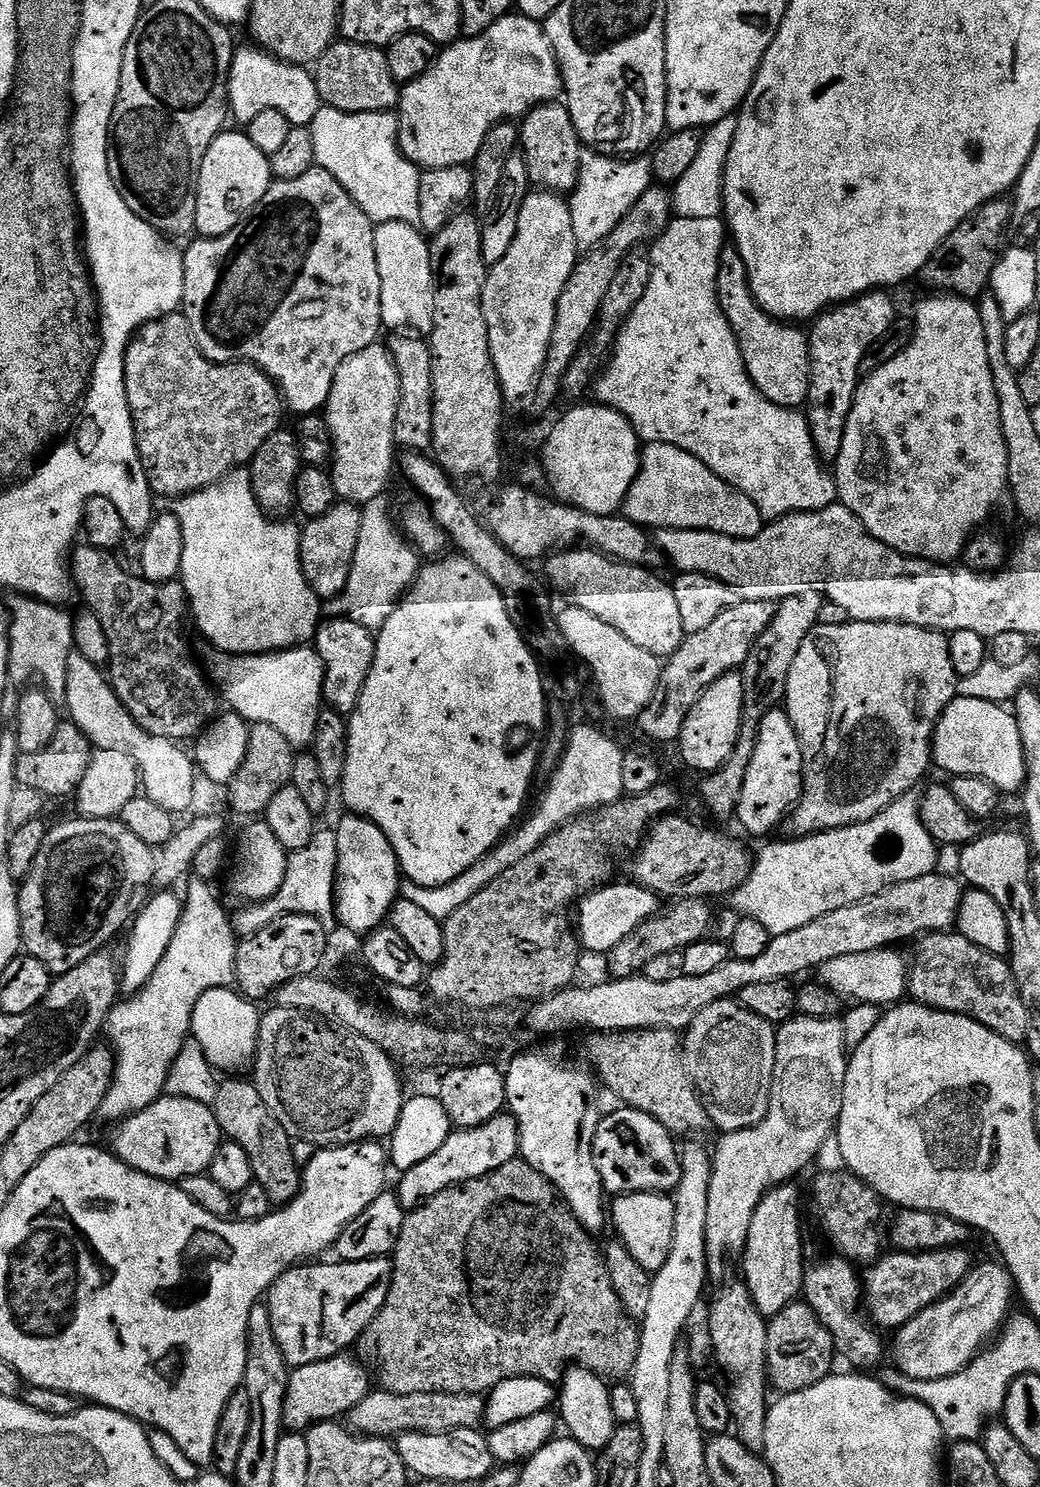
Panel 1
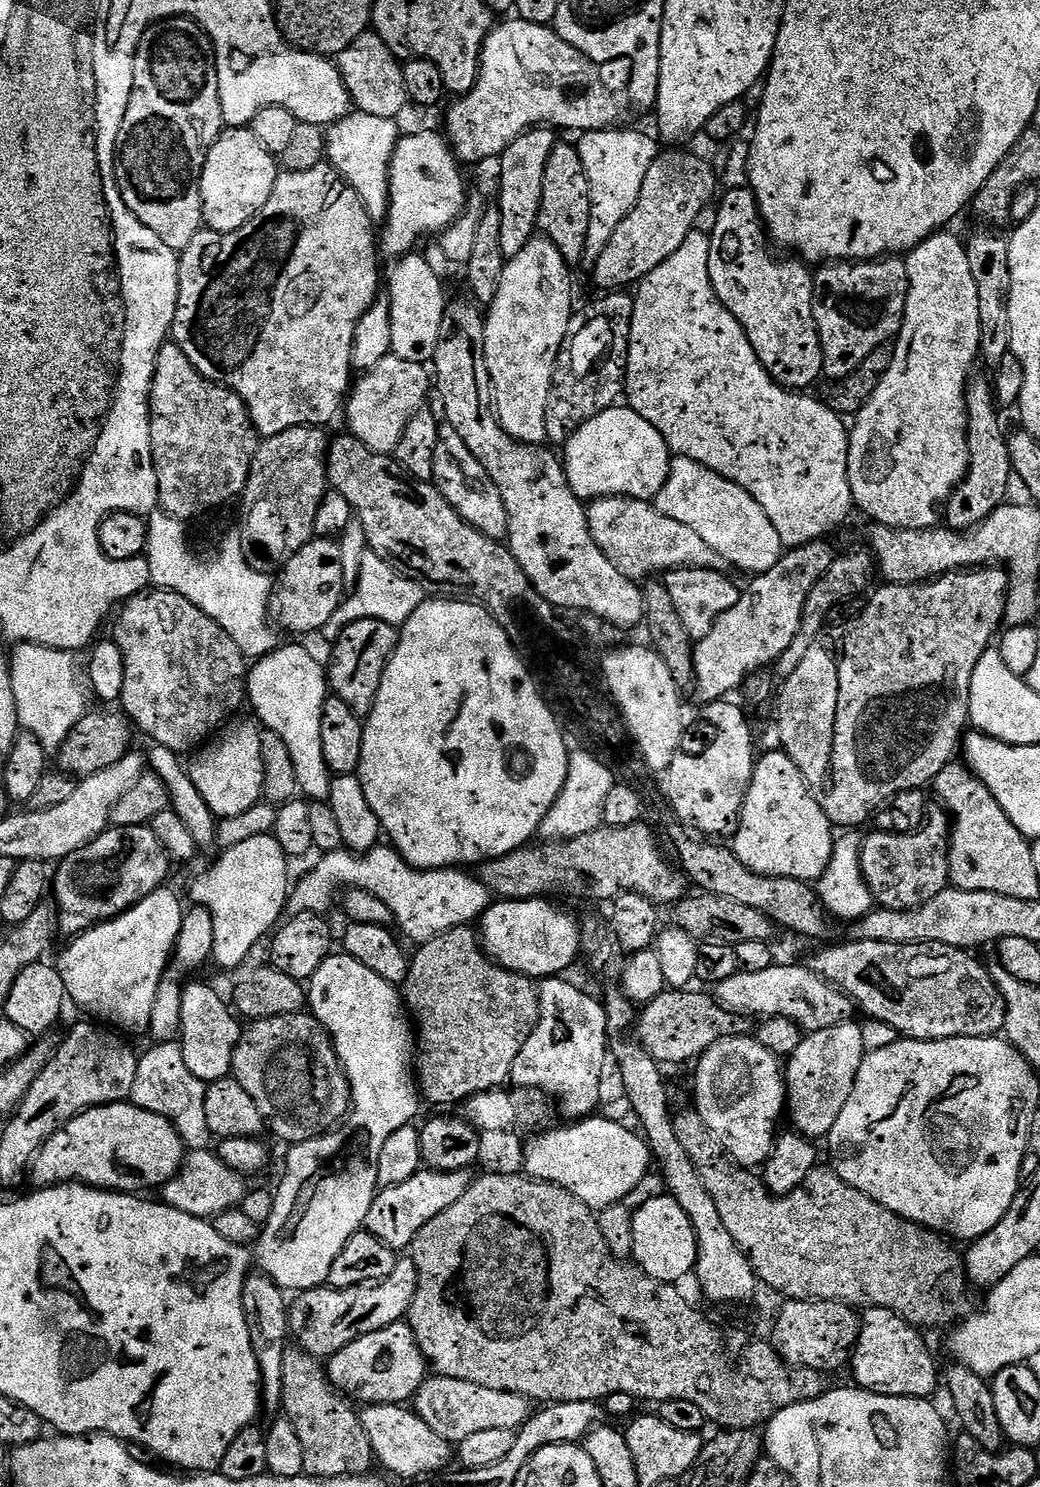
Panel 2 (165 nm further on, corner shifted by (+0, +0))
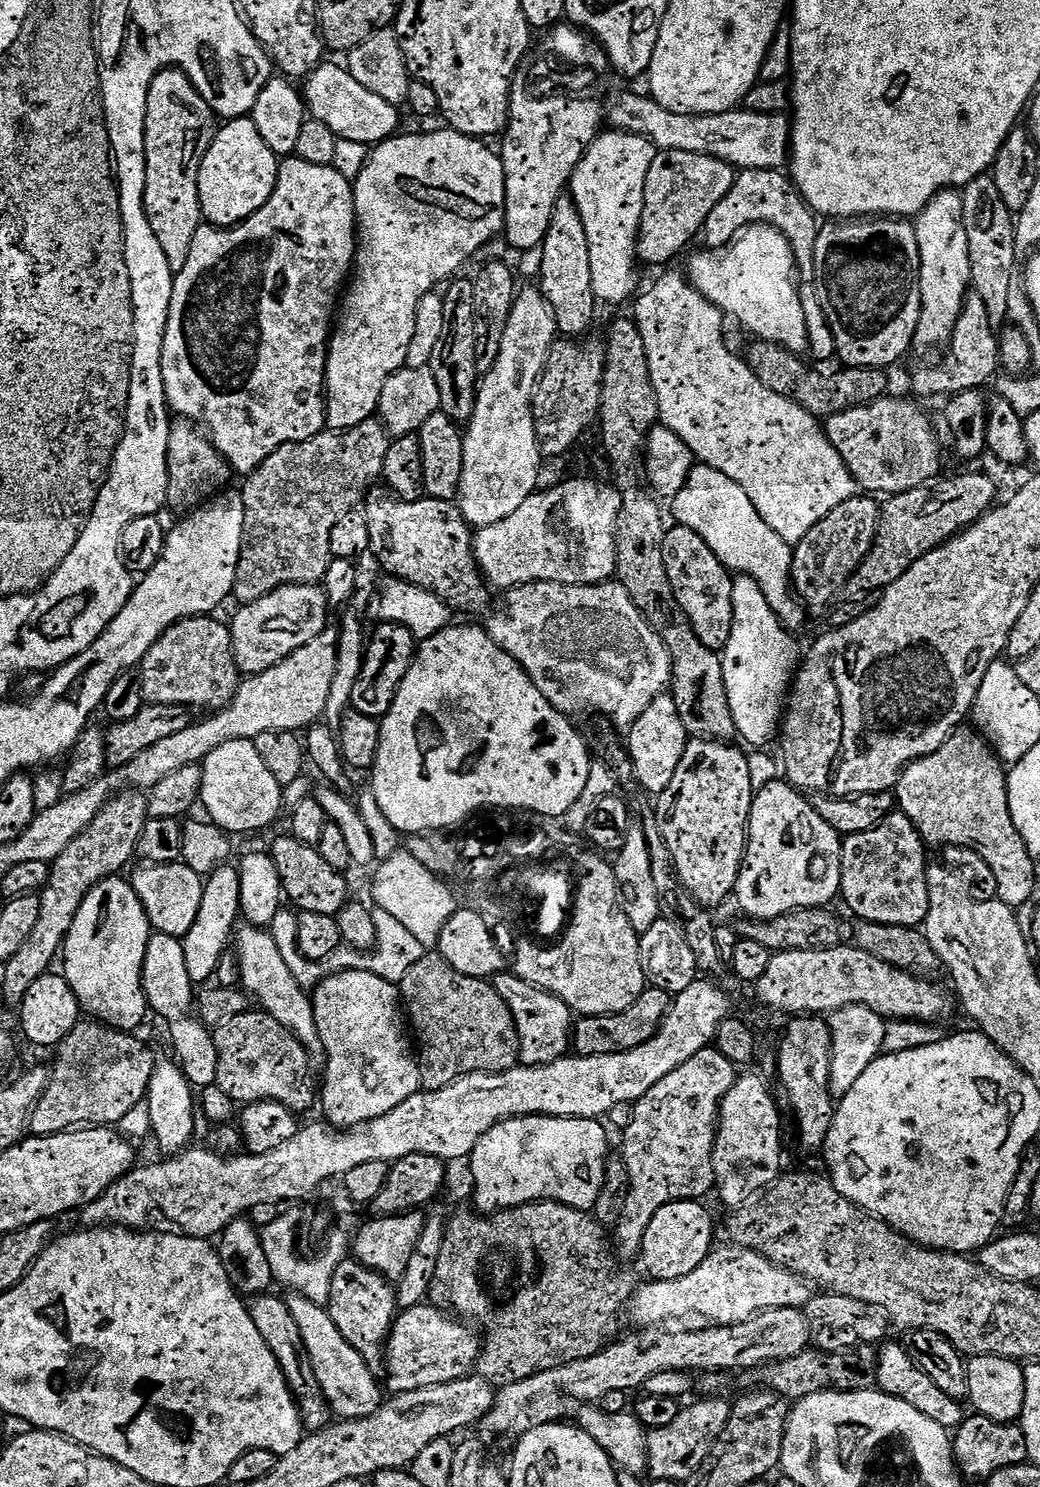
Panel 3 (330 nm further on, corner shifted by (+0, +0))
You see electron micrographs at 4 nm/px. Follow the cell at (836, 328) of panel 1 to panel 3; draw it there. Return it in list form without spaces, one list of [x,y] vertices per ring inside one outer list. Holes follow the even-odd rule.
[[[853,218],[851,220],[833,219],[831,222],[825,223],[818,234],[818,242],[814,246],[814,270],[816,271],[816,289],[818,290],[818,298],[822,302],[822,310],[826,310],[826,318],[830,330],[834,330],[834,342],[836,343],[836,356],[841,365],[849,368],[882,368],[891,369],[891,364],[896,364],[908,352],[908,347],[913,347],[916,339],[916,327],[918,326],[918,318],[920,317],[920,251],[918,250],[918,238],[916,237],[916,225],[904,218]]]

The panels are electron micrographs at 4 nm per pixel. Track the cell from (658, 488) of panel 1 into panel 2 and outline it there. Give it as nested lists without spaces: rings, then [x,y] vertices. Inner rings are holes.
[[[676,456],[673,459],[666,486],[662,486],[654,503],[657,510],[666,514],[666,518],[674,518],[674,522],[690,526],[690,530],[695,530],[702,537],[702,542],[706,542],[706,546],[713,548],[731,567],[733,564],[734,567],[748,572],[747,574],[759,574],[770,570],[770,566],[777,564],[785,551],[784,544],[778,538],[778,530],[774,530],[774,522],[766,518],[766,510],[762,510],[762,506],[754,502],[754,498],[745,488],[688,457]]]

